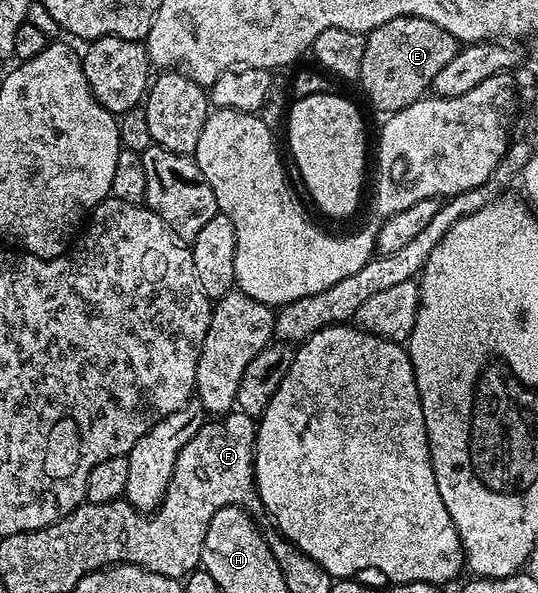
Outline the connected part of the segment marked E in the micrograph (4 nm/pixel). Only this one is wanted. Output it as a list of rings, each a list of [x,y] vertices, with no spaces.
[[[401,16],[365,33],[364,62],[357,83],[381,114],[393,114],[412,106],[431,91],[436,74],[457,54],[460,42],[436,24],[420,16]]]

